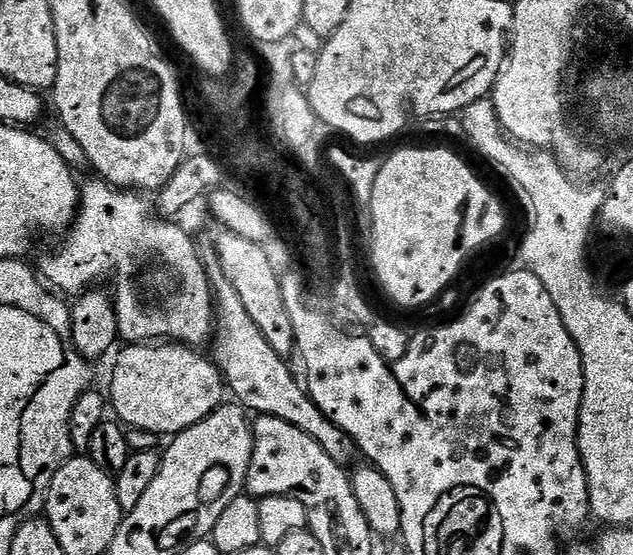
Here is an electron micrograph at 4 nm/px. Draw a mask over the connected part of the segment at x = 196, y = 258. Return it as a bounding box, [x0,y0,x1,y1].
[38,177,217,349]

